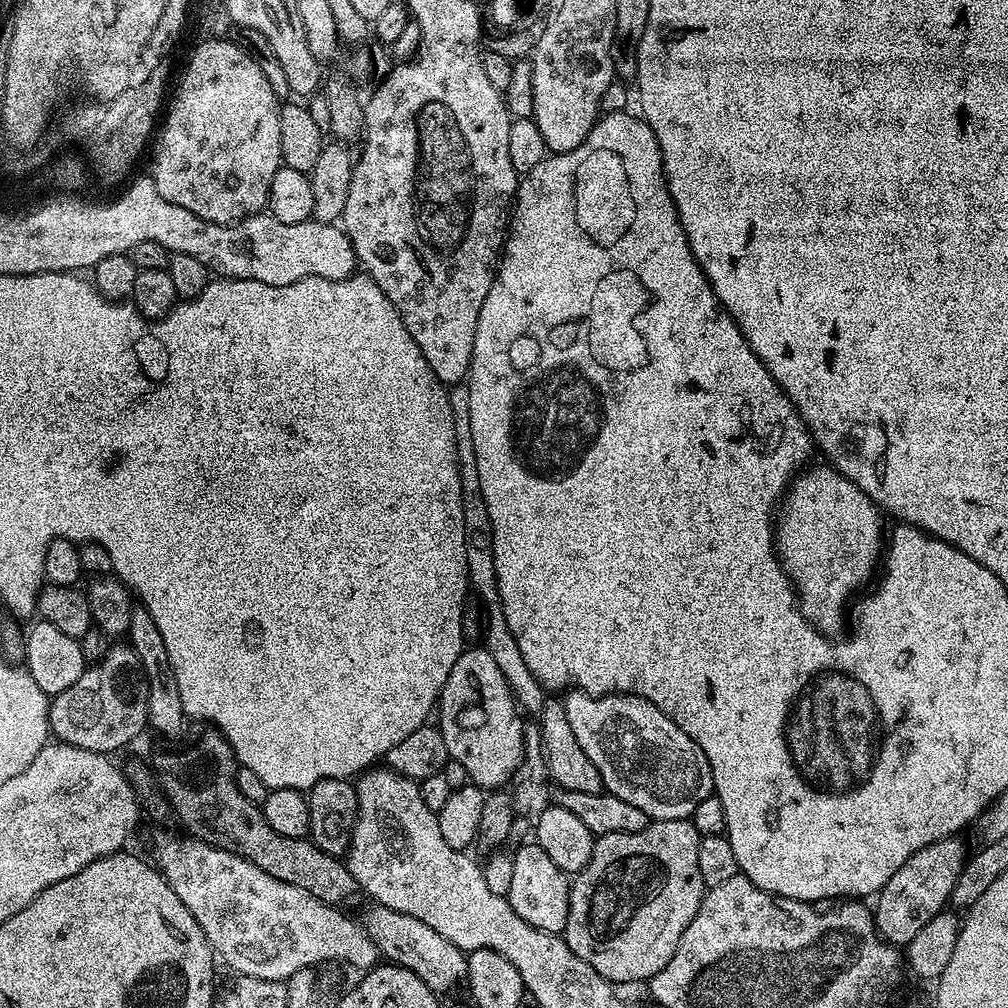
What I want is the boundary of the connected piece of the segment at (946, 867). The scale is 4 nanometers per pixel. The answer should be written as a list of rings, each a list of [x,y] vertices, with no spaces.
[[[959,835],[947,836],[936,844],[918,850],[918,854],[911,856],[902,870],[898,870],[898,874],[894,874],[890,882],[886,882],[886,886],[874,900],[876,930],[882,940],[893,946],[907,946],[914,934],[918,934],[918,930],[922,930],[922,926],[930,922],[930,918],[945,911],[951,891],[954,890],[966,861],[964,844],[960,839]]]

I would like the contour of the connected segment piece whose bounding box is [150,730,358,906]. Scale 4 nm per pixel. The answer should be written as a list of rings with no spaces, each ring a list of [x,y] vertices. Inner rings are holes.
[[[208,731],[200,740],[200,752],[188,748],[185,752],[164,752],[161,756],[151,757],[150,763],[170,802],[173,817],[181,820],[195,839],[246,858],[258,866],[258,870],[266,870],[270,878],[298,886],[298,890],[314,894],[314,898],[324,904],[344,906],[347,900],[355,898],[356,892],[358,896],[354,874],[350,874],[343,859],[326,854],[311,839],[282,838],[270,830],[263,807],[250,802],[250,798],[238,790],[238,765],[230,742],[220,732]]]

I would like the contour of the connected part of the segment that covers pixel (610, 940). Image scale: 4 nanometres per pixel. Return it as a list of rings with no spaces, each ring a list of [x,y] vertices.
[[[691,819],[654,820],[637,832],[615,832],[596,836],[590,862],[575,873],[570,884],[570,910],[562,933],[564,941],[602,978],[613,985],[632,984],[635,980],[647,982],[658,970],[674,958],[678,942],[698,914],[704,901],[705,887],[698,870],[698,842],[700,831]]]

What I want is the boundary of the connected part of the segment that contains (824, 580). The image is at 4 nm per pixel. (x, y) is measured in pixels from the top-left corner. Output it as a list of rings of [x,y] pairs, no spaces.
[[[831,466],[812,467],[805,467],[784,493],[774,520],[774,539],[780,564],[792,581],[792,587],[800,601],[800,611],[807,620],[812,621],[818,631],[832,638],[844,624],[844,603],[852,595],[855,597],[868,579],[871,581],[877,575],[878,565],[886,548],[886,528],[884,532],[884,524],[880,521],[881,509],[877,508],[876,503],[864,491],[854,486],[854,482],[850,482]]]

